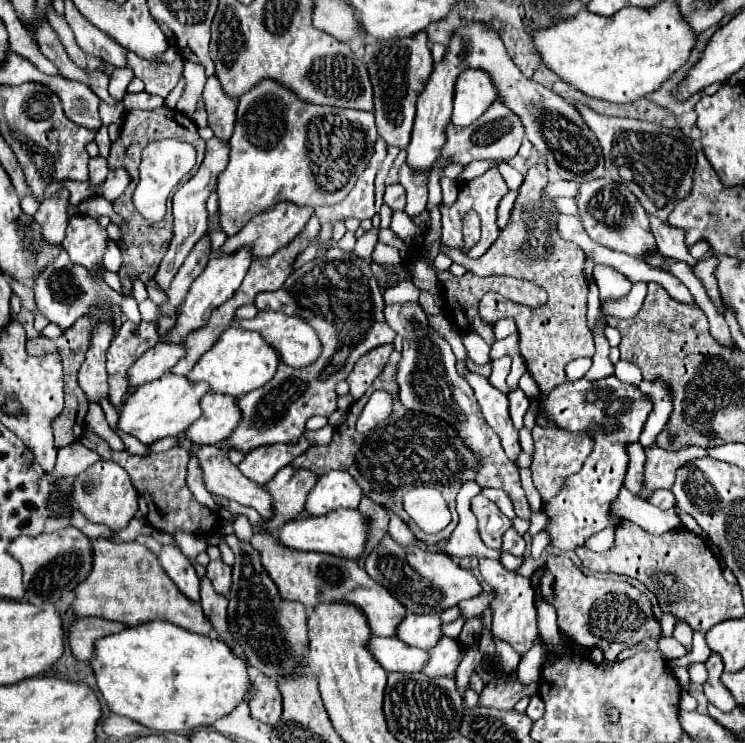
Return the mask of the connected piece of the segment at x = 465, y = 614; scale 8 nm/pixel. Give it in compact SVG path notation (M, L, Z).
M482 593L480 597L472 597L472 599L462 601L462 603L458 605L460 617L462 617L464 621L468 621L468 619L472 619L472 617L478 617L478 615L488 607L490 597L494 597L494 595L492 595L492 593Z

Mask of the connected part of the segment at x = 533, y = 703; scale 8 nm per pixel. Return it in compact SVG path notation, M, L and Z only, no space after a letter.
M538 695L530 697L530 705L528 705L528 709L526 709L526 715L528 715L532 721L538 721L538 719L544 715L544 701L542 701Z

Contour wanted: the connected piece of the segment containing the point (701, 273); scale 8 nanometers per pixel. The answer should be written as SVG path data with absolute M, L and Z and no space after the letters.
M706 257L706 259L700 259L694 267L692 267L692 273L702 281L710 301L716 305L718 313L724 315L724 307L722 307L722 301L718 297L718 287L714 285L714 257Z

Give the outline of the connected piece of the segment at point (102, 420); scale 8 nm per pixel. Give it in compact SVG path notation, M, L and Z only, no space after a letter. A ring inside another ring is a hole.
M96 401L90 403L90 409L88 409L88 413L86 413L86 429L94 431L94 433L98 433L102 439L106 439L108 445L110 445L114 451L124 451L122 439L108 427L108 421L106 421L106 417L104 417L104 411L102 411L102 407L100 407Z

